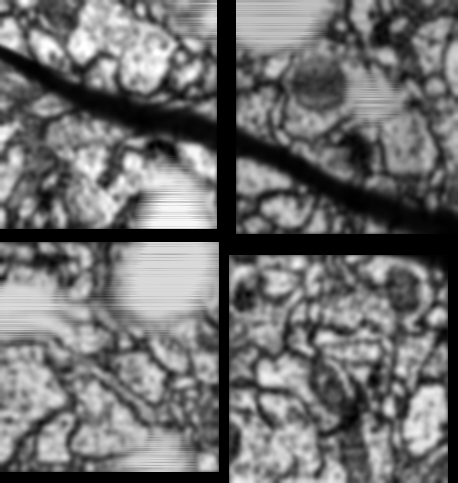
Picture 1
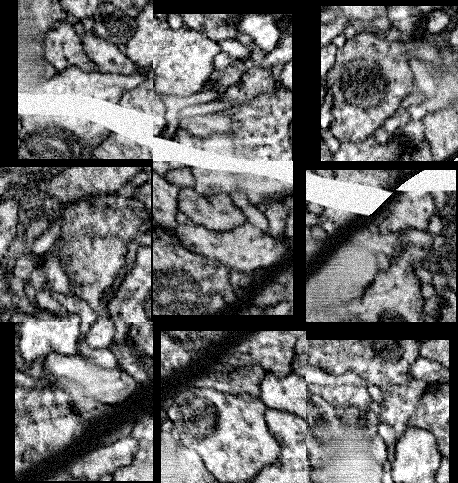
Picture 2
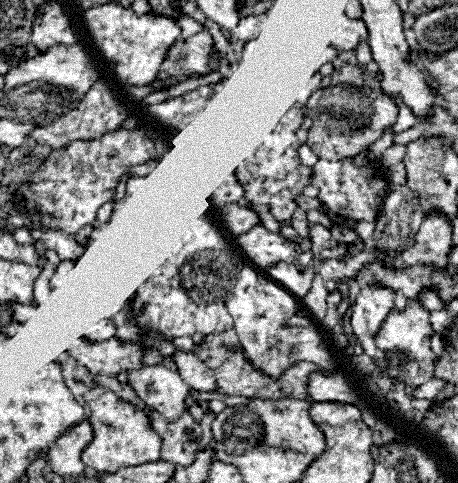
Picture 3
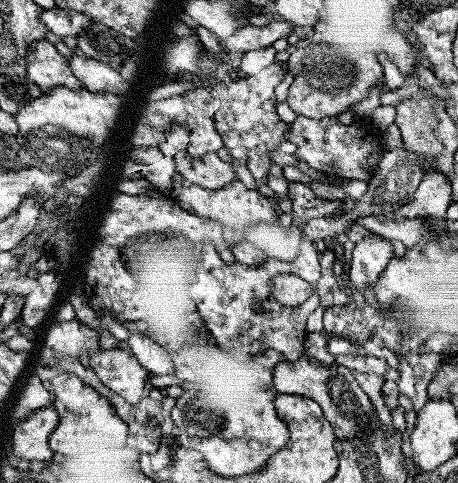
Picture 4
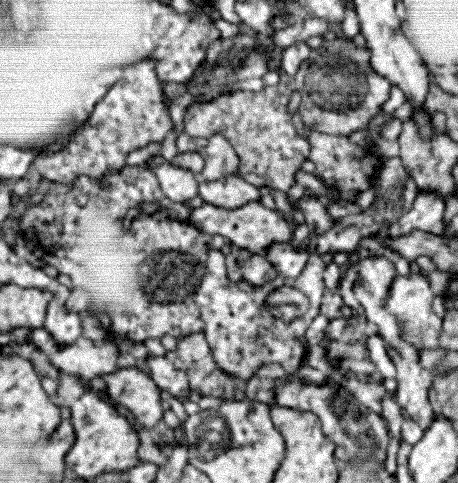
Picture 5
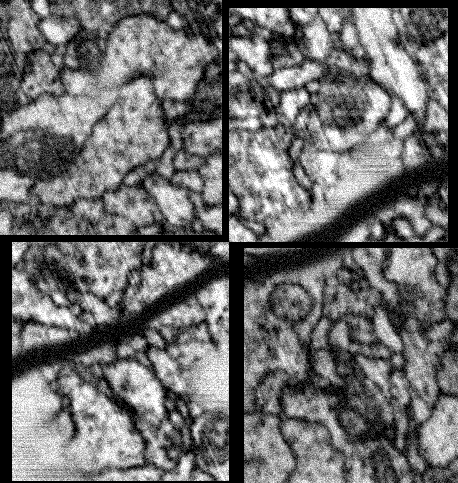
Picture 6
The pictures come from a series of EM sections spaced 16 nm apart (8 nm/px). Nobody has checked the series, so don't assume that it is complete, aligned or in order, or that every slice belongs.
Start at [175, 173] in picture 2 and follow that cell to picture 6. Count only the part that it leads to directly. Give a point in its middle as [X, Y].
[192, 182]

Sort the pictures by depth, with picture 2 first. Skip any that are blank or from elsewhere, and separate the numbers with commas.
2, 1, 4, 3, 6, 5

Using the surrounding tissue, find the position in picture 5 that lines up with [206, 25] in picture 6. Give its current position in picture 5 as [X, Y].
[209, 8]

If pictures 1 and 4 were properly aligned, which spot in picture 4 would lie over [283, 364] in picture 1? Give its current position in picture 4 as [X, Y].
[301, 368]

